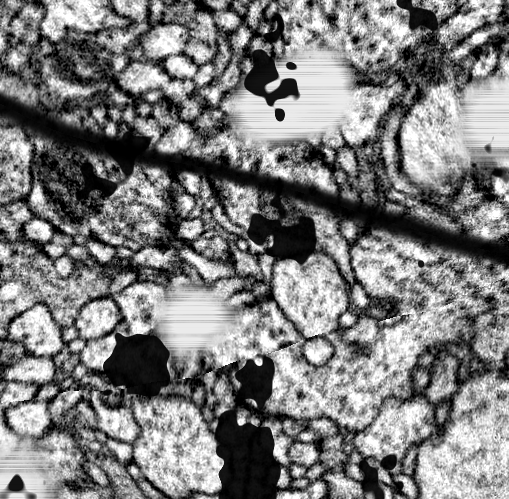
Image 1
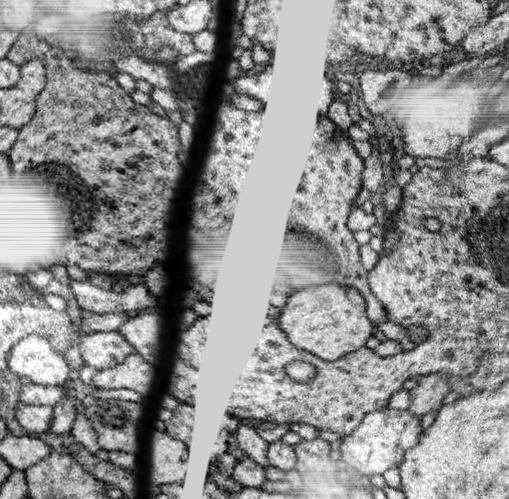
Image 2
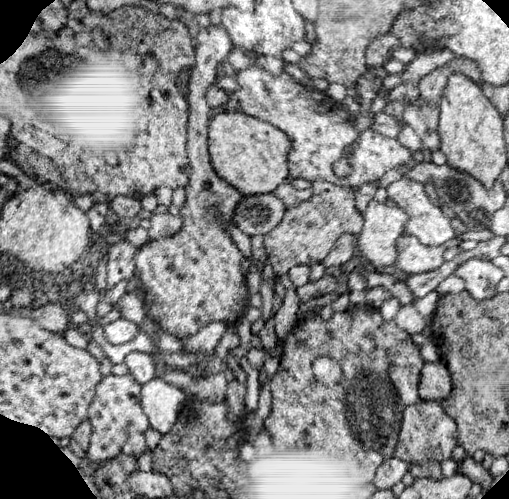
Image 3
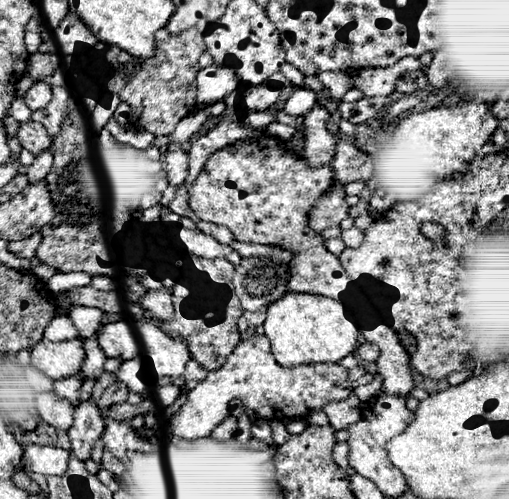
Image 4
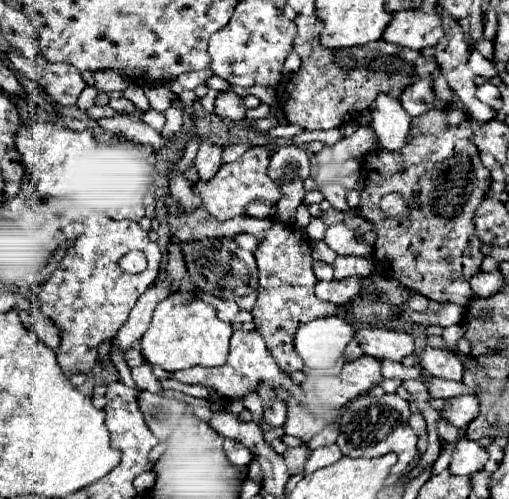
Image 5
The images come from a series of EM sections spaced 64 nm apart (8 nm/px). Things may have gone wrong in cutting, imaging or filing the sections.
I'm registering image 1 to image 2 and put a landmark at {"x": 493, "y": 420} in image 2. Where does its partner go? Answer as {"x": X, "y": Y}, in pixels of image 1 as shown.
{"x": 507, "y": 399}

